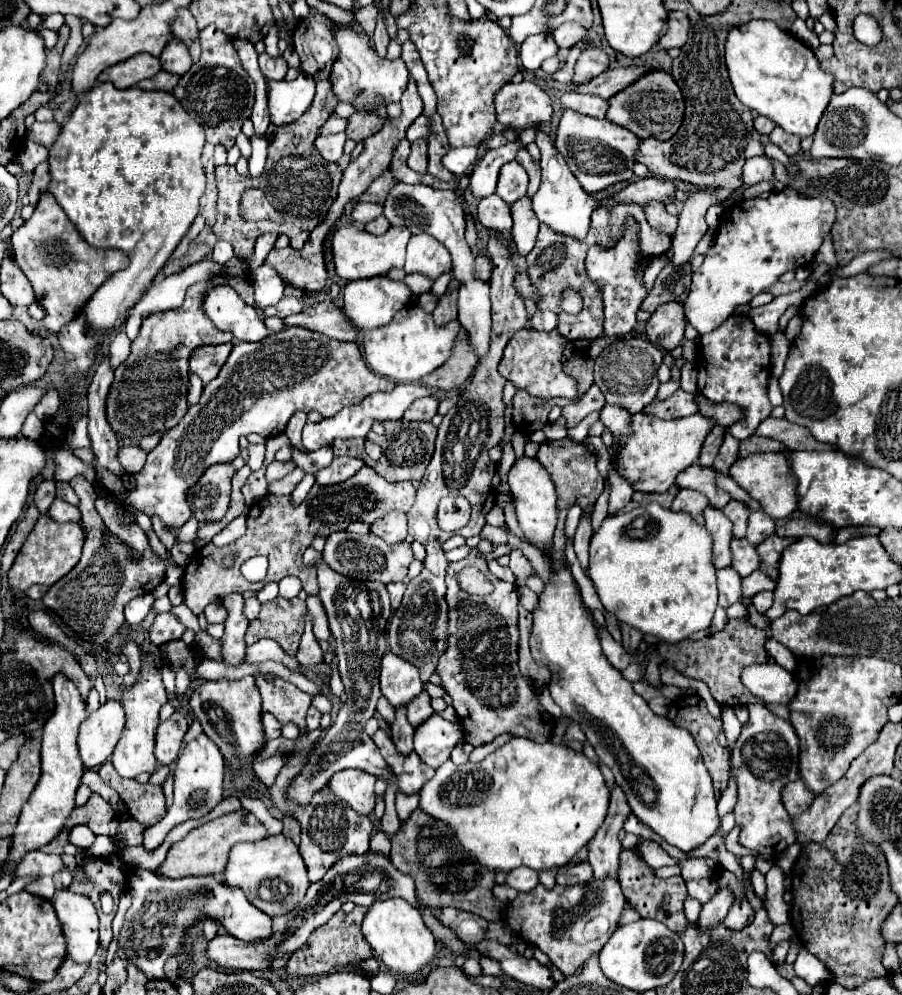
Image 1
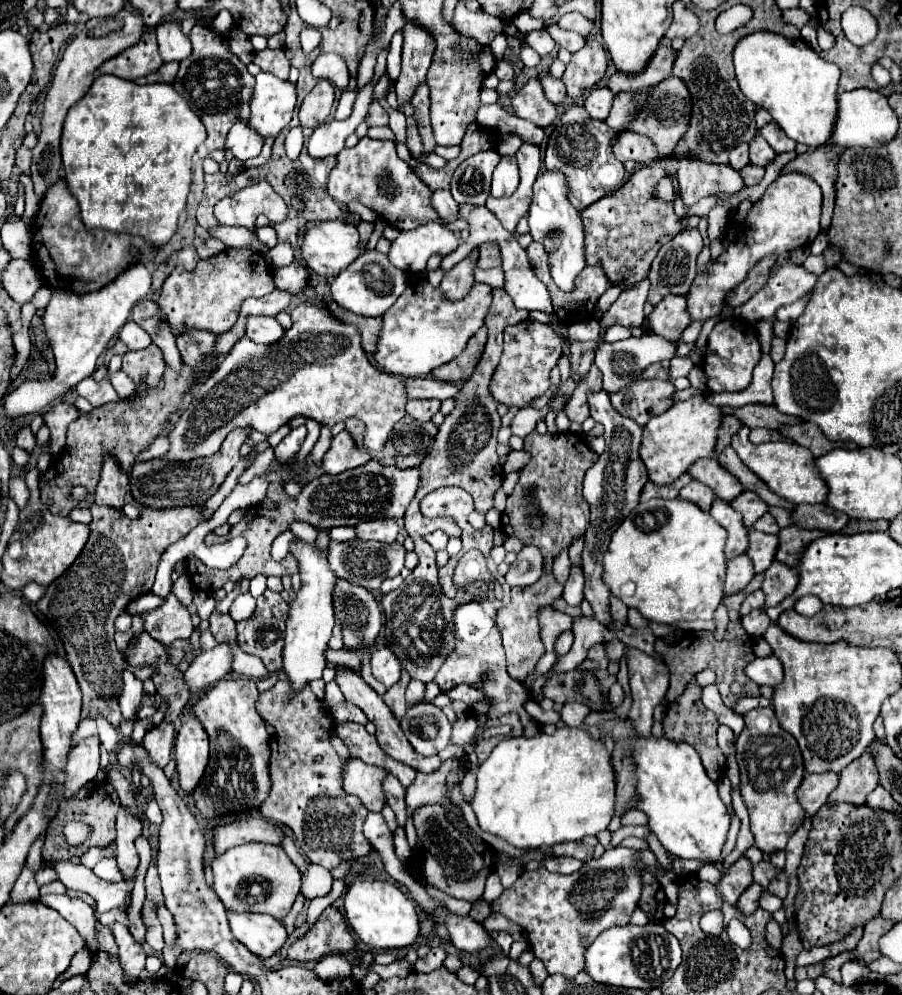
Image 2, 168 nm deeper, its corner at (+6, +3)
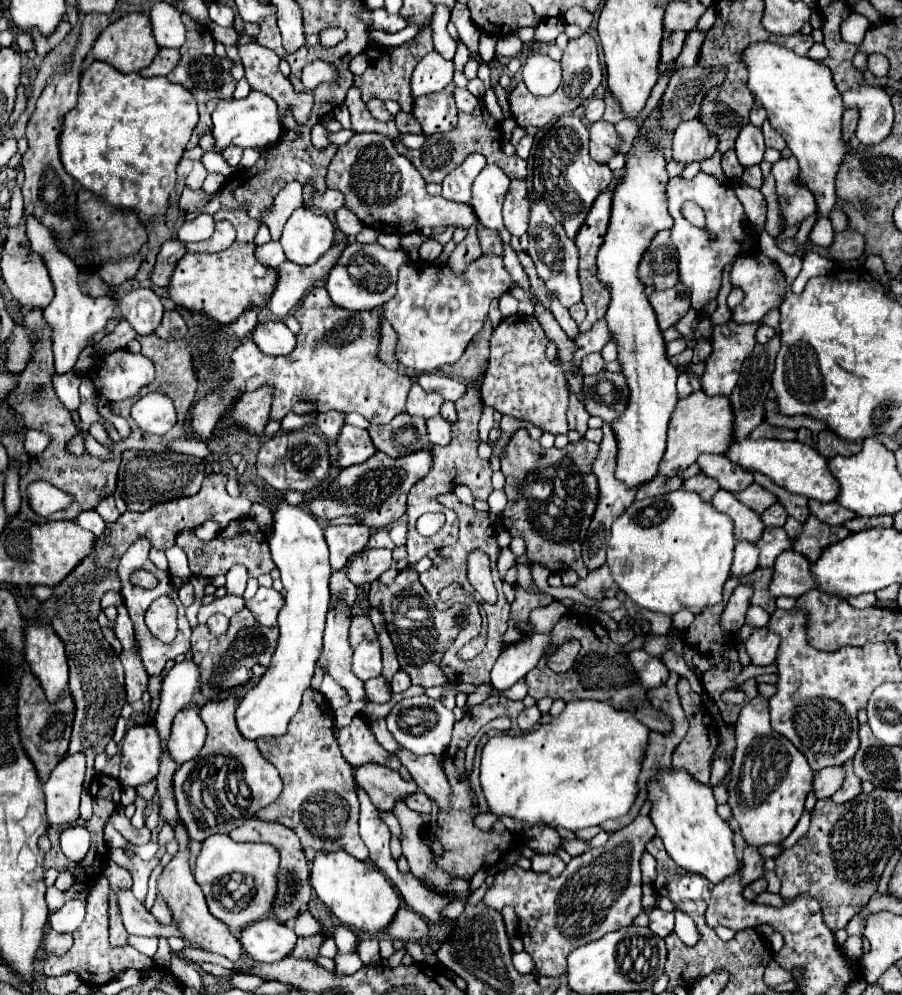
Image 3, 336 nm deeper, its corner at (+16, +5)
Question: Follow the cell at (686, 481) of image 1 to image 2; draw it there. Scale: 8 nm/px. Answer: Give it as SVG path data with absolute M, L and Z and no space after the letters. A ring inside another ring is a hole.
M706 457L706 459L698 459L690 471L688 471L696 481L700 483L706 483L720 499L726 499L726 501L732 501L736 499L744 487L742 483L732 475L728 473L726 469L722 469L722 465L718 463L716 457Z

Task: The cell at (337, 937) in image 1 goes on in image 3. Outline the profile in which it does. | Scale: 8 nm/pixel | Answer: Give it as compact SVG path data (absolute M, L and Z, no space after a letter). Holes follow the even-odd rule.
M316 933L316 935L310 935L310 937L298 937L296 947L292 949L290 957L296 957L296 959L312 959L312 957L318 955L318 949L320 949L322 941L324 941L322 933Z

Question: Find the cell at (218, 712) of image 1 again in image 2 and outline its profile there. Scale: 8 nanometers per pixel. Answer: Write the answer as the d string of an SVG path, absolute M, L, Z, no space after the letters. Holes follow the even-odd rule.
M222 679L194 703L194 713L204 723L210 737L210 761L198 783L200 795L196 787L192 799L200 815L208 821L256 811L270 793L270 735L254 707L256 699L256 681Z

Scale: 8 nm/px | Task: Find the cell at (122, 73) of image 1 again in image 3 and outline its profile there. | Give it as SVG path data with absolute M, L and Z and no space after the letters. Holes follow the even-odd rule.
M128 13L120 17L100 33L98 41L92 47L92 59L104 61L122 73L138 73L140 69L152 63L156 53L158 53L158 45L152 35L150 17L146 13Z

